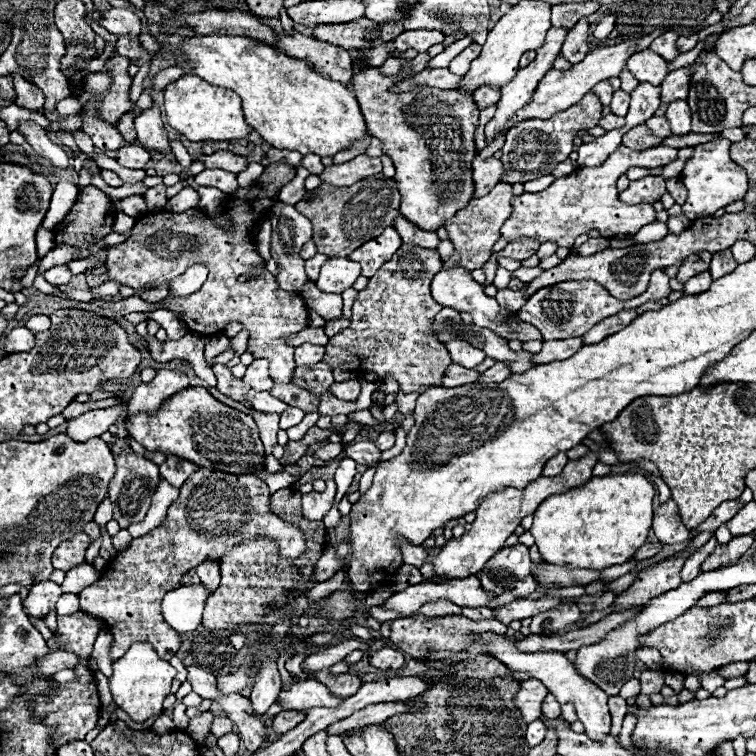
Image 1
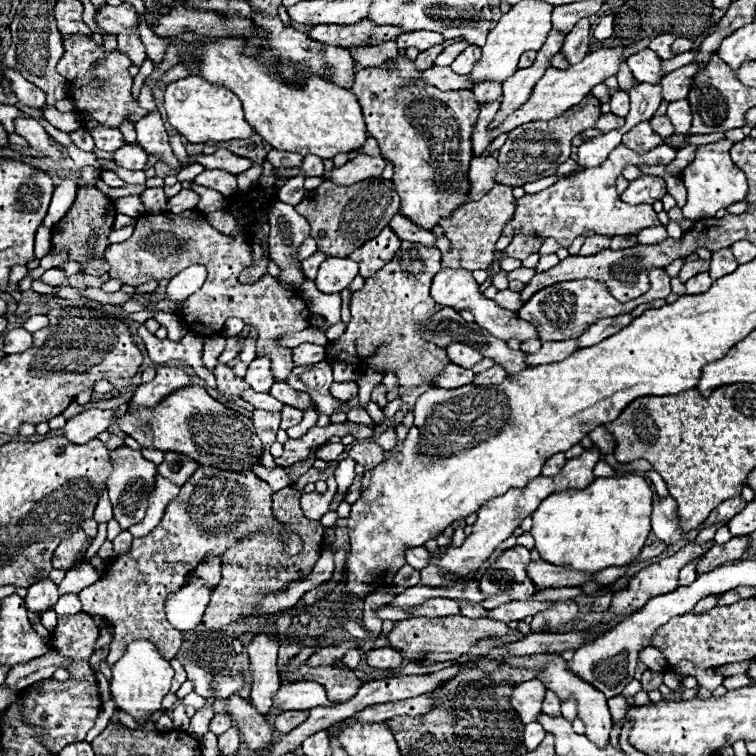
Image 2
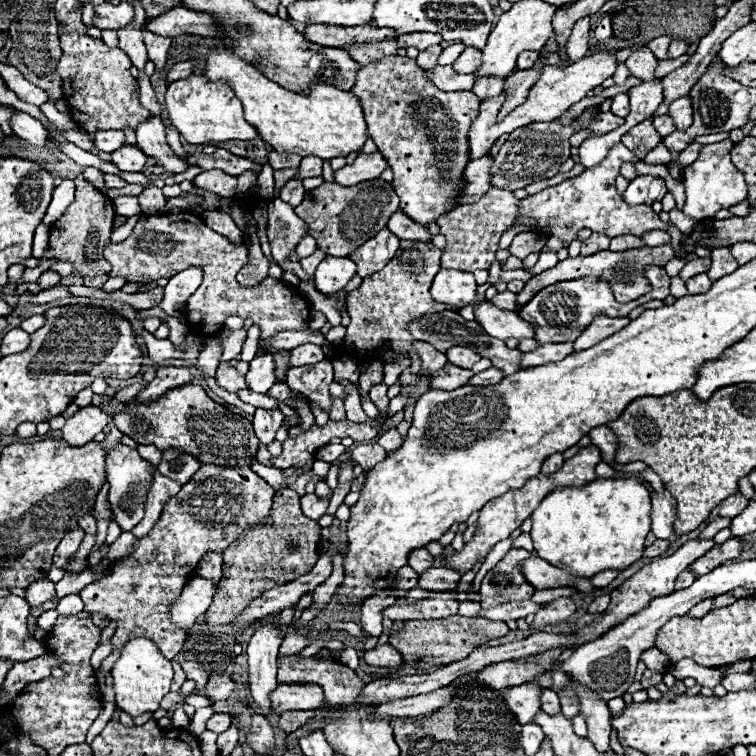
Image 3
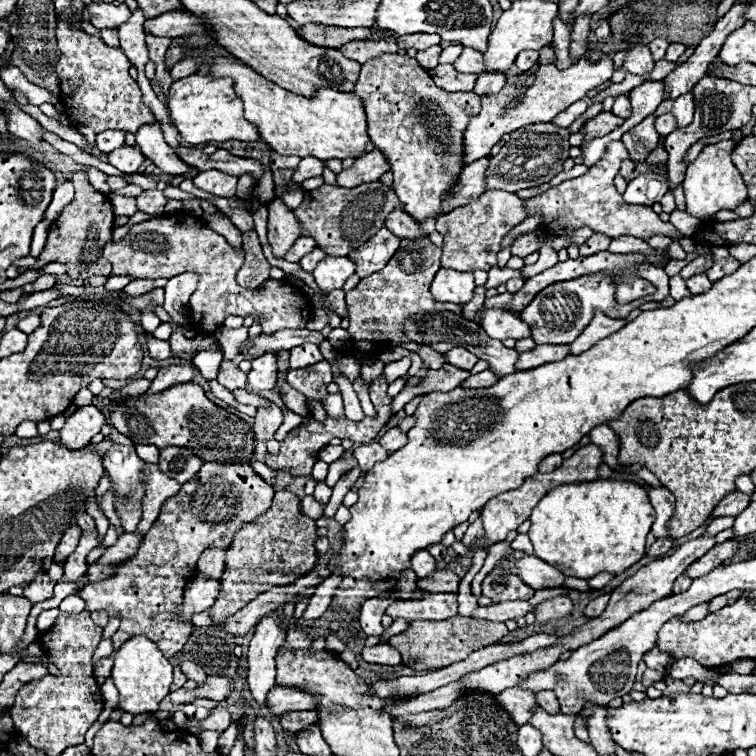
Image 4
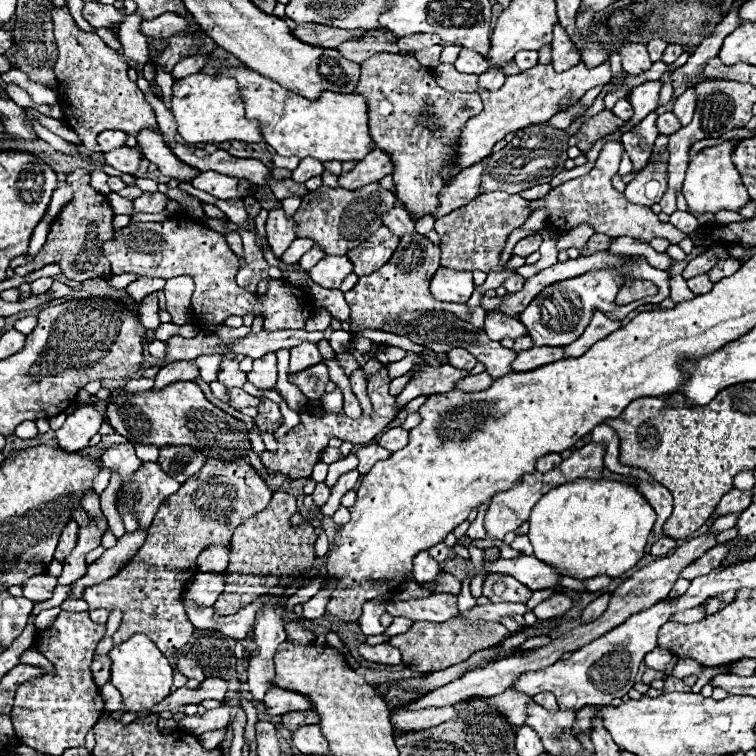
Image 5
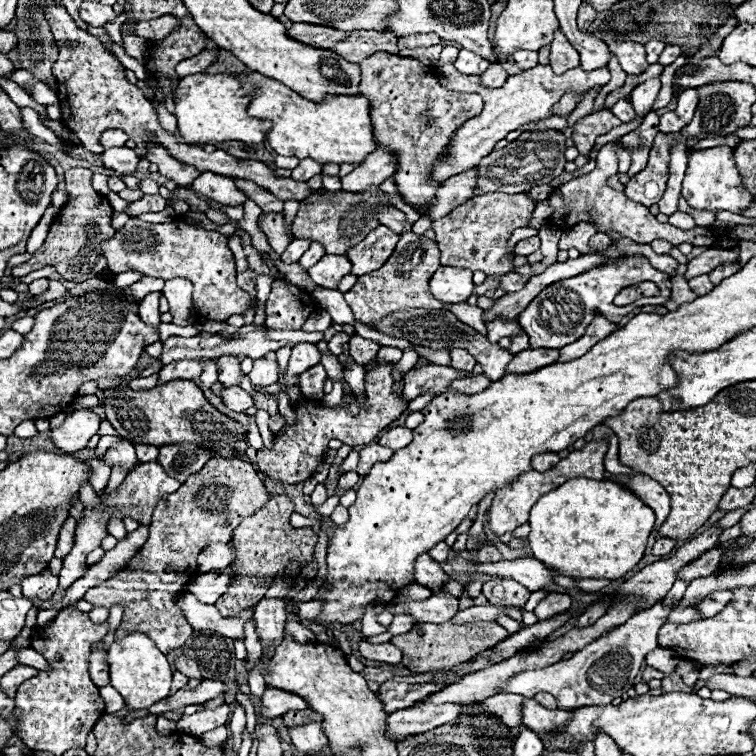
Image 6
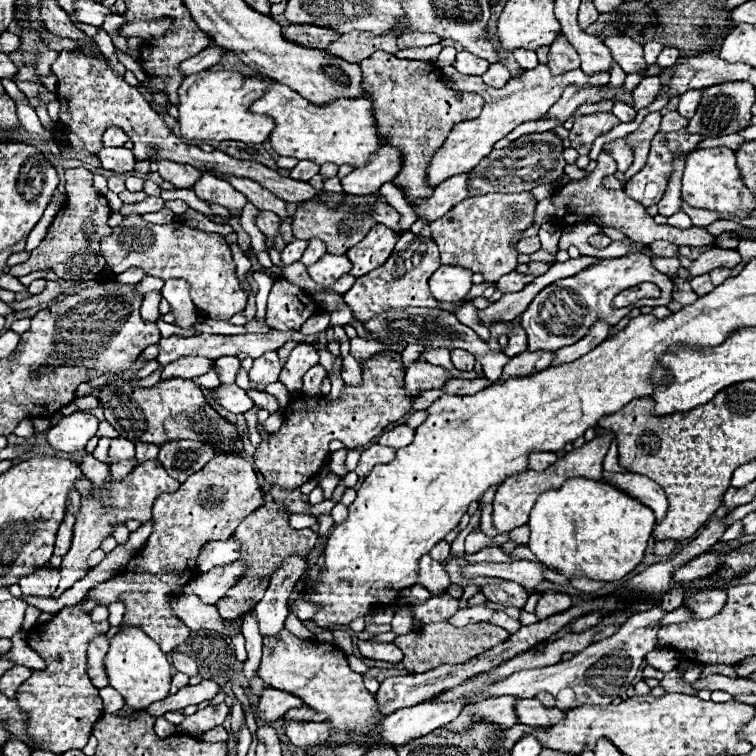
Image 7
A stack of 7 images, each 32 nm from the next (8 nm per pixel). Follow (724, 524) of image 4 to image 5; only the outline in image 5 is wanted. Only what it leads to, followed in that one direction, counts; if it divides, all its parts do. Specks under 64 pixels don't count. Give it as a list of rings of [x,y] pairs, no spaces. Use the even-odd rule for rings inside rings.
[[[740,513],[729,514],[726,516],[719,517],[718,519],[714,521],[709,531],[717,534],[719,532],[722,532],[724,530],[734,527],[737,523],[739,515]]]

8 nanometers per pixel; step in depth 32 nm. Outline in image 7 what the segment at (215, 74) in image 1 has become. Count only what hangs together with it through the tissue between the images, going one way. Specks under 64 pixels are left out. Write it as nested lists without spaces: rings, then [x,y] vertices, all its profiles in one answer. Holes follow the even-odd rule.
[[[274,82],[270,90],[252,104],[250,112],[274,118],[276,126],[268,142],[280,156],[292,156],[298,160],[312,158],[312,162],[320,164],[332,162],[338,166],[348,164],[352,168],[360,168],[366,166],[370,156],[384,146],[384,140],[376,130],[372,102],[368,98],[340,98],[328,106],[317,106],[298,96],[288,86]]]

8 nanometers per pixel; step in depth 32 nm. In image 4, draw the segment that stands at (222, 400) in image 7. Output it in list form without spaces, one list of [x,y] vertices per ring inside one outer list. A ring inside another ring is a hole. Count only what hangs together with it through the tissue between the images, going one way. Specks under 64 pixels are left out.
[[[232,390],[232,394],[234,394],[234,398],[236,398],[238,404],[250,404],[250,406],[256,406],[256,408],[268,404],[266,398],[260,398],[260,396],[250,394],[250,392],[246,392],[246,390]]]

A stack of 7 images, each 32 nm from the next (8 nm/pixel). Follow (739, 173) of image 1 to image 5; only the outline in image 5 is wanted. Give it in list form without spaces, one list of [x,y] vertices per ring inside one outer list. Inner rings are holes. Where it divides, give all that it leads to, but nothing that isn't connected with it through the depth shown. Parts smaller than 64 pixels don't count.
[[[728,142],[704,148],[700,150],[694,158],[690,158],[686,178],[682,184],[682,194],[688,202],[688,208],[692,214],[702,214],[702,212],[718,212],[718,210],[732,210],[738,212],[750,202],[750,194],[746,192],[740,174],[732,162],[732,150]]]

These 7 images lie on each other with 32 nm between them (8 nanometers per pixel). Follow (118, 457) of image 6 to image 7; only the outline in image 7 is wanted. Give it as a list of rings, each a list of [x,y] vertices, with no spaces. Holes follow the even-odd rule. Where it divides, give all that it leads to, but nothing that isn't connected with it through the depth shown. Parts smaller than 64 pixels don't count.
[[[112,438],[110,440],[108,456],[112,458],[112,462],[126,460],[126,458],[134,458],[134,444],[128,442],[126,438]]]

